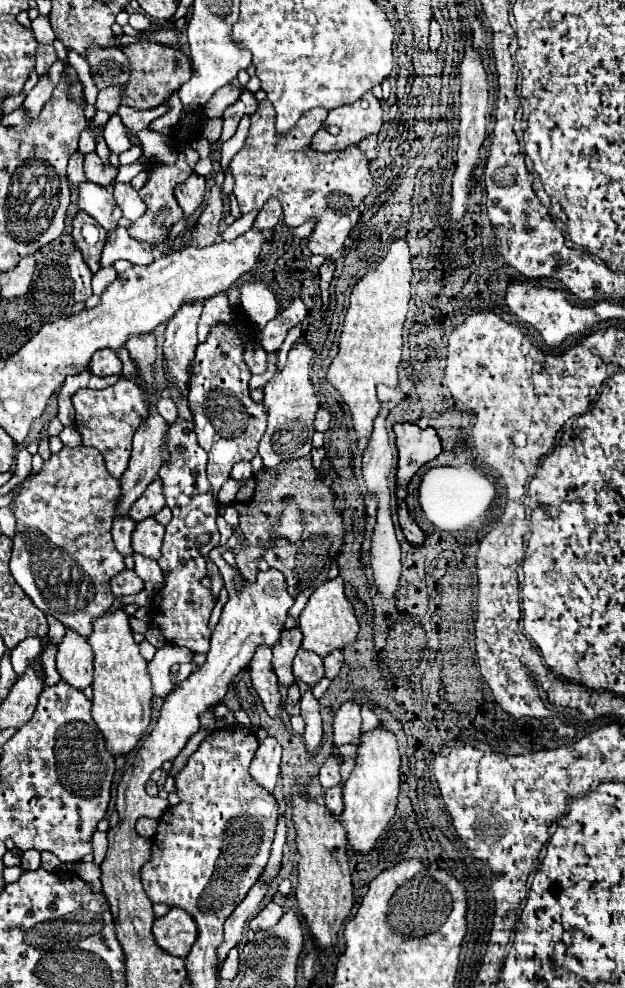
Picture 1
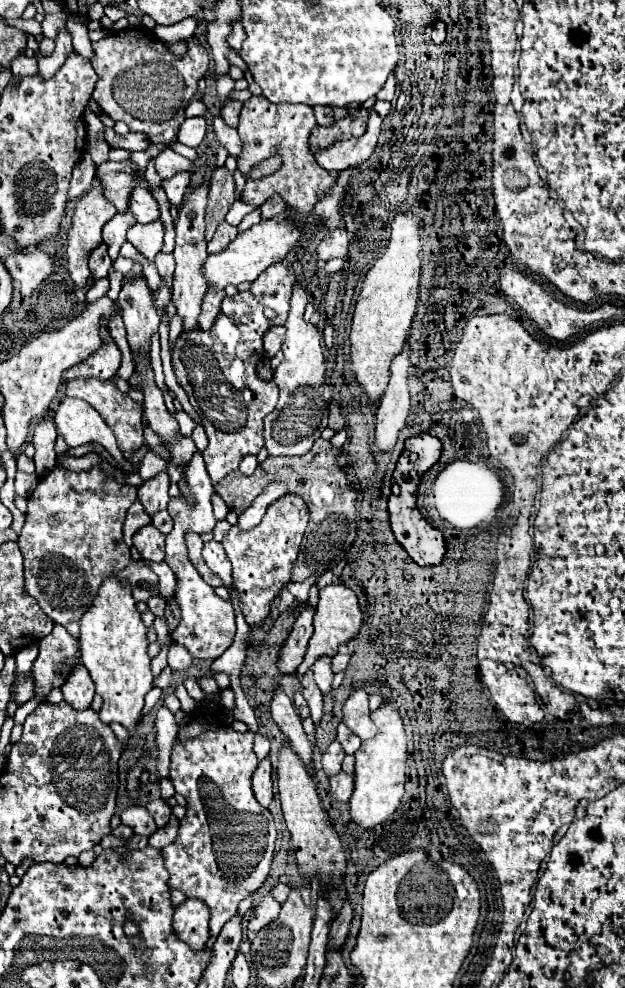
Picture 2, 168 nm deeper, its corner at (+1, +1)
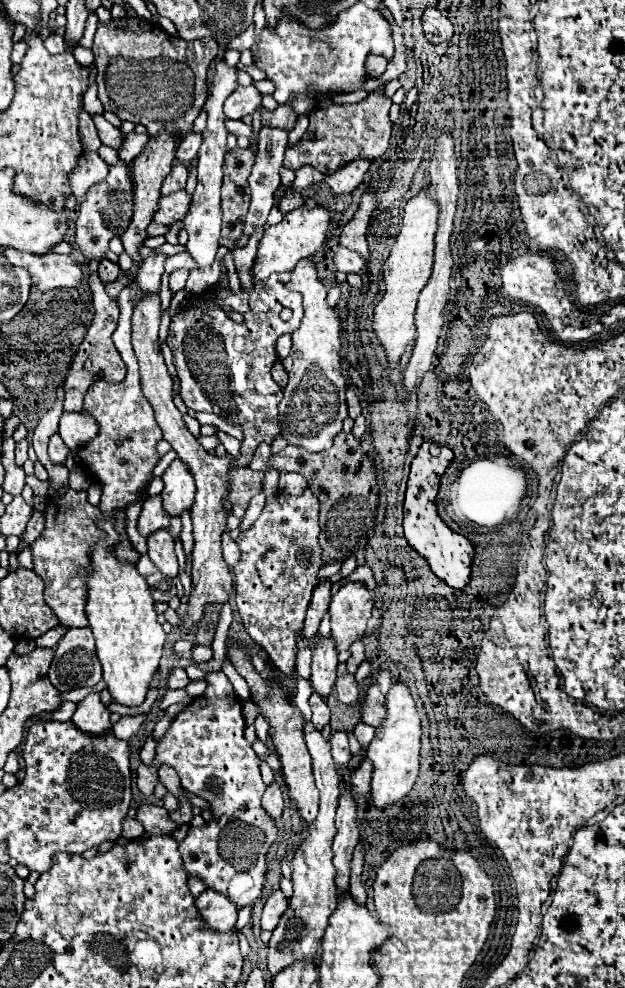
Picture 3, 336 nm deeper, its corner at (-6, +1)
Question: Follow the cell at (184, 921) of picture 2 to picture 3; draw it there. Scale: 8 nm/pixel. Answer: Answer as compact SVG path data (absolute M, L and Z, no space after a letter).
M205 890L197 900L195 906L199 910L199 918L205 922L205 926L213 928L215 932L229 932L237 922L237 908L227 900L227 896Z

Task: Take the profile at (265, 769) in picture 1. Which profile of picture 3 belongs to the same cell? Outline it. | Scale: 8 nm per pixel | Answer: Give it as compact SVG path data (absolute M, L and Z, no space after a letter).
M277 782L267 786L267 790L263 794L263 808L273 818L281 816L281 812L283 812L283 796L281 796L281 788L279 788Z

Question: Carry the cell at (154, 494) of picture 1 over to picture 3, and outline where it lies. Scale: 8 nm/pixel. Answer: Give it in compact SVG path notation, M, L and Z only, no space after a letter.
M175 458L171 462L171 466L163 472L161 478L165 484L165 488L161 492L163 508L171 516L177 516L177 514L181 514L181 510L191 508L193 494L195 494L195 482L191 478L191 472L179 458Z

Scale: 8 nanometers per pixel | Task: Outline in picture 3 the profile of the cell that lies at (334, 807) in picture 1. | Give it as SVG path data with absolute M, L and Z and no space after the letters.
M365 760L359 768L355 768L351 772L351 778L349 778L349 786L355 794L367 794L369 792L369 782L371 782L371 772L373 772L373 766L369 760Z

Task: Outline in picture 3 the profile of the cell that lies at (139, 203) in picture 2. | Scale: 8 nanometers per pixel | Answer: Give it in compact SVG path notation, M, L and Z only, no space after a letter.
M183 190L183 192L175 192L171 196L161 196L159 200L159 210L153 216L153 222L157 224L173 224L177 220L183 220L183 216L187 214L191 204L191 196Z

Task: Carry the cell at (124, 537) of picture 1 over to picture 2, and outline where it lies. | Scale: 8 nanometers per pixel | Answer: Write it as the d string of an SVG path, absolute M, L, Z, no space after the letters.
M136 500L136 502L128 508L126 522L124 522L124 540L126 540L126 544L130 546L130 544L132 544L132 536L134 536L140 528L144 528L146 524L150 524L150 522L152 522L152 518L146 514L142 502Z

